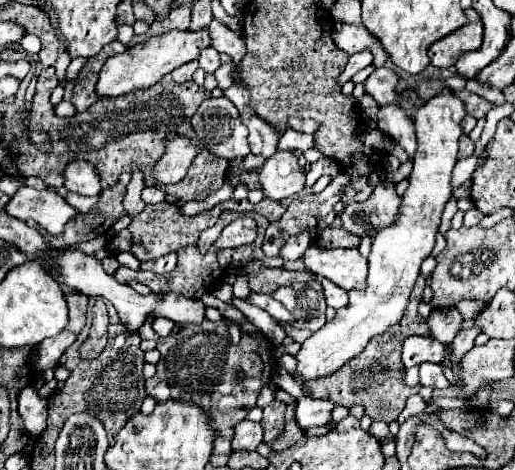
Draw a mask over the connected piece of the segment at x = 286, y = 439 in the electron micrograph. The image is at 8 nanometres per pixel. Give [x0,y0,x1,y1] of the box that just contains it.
[269,405,303,451]

